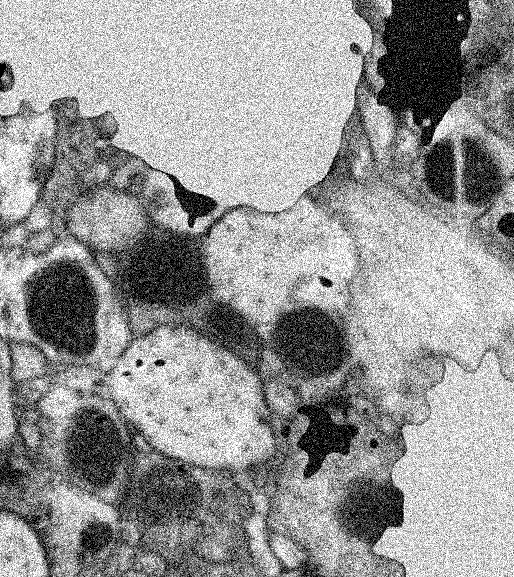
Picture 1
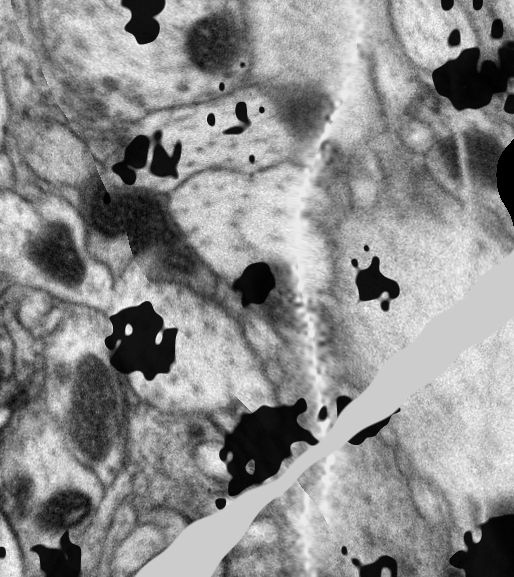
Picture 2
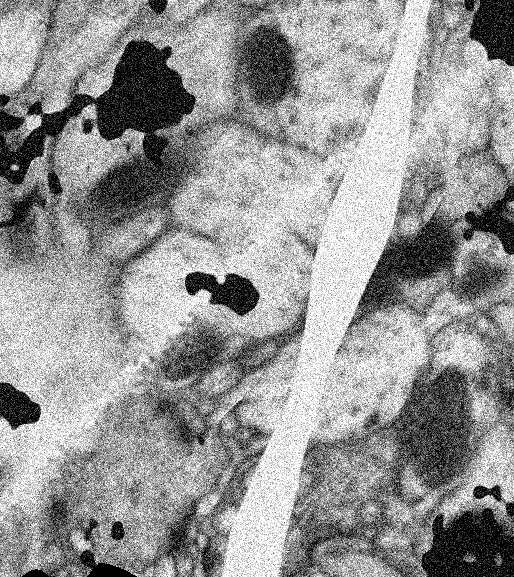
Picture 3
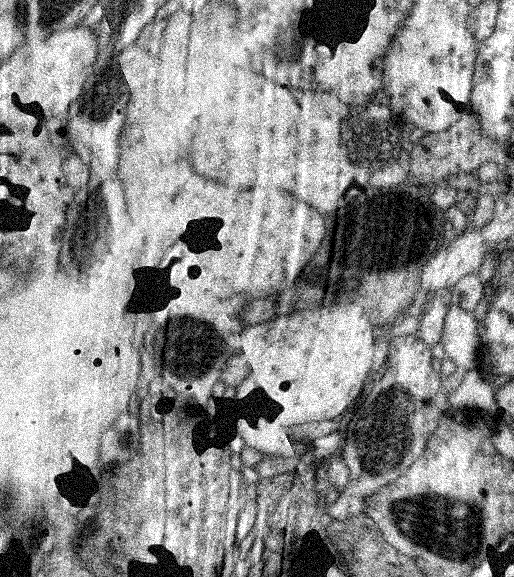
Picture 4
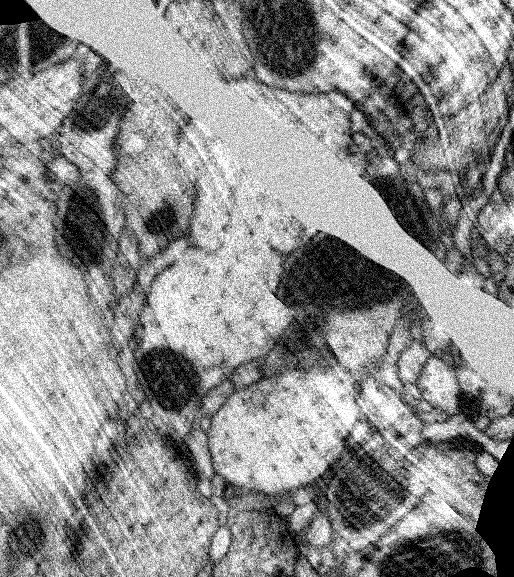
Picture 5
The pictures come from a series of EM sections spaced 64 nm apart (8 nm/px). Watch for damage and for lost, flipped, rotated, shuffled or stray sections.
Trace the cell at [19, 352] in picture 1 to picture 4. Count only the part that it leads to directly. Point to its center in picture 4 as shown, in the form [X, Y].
[461, 335]

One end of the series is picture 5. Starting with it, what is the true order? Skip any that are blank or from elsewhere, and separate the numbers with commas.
5, 4, 3, 2, 1

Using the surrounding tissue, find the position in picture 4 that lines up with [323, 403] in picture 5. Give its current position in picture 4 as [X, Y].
[343, 341]

